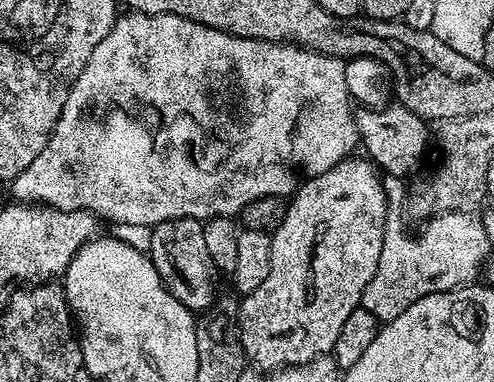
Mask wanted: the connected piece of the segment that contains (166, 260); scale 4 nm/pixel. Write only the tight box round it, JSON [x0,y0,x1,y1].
[147,217,215,314]

